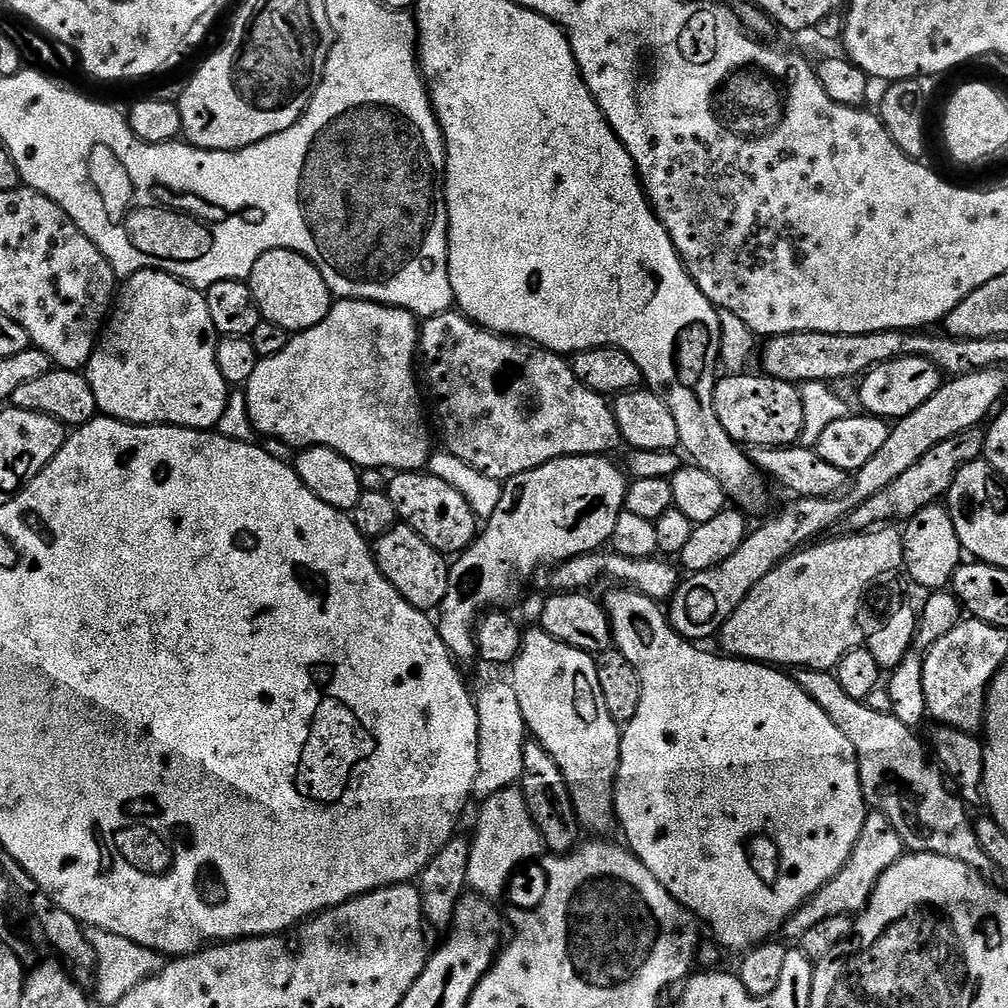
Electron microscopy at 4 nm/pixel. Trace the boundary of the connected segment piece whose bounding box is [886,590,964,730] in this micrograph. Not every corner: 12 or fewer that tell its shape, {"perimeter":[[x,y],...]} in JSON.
{"perimeter":[[950,592],[918,614],[911,650],[886,687],[892,715],[910,729],[927,719],[924,654],[963,619]]}

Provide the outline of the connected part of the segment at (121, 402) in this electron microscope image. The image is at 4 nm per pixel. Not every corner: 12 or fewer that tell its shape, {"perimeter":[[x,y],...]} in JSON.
{"perimeter":[[123,281],[86,369],[128,424],[215,429],[230,385],[204,292]]}

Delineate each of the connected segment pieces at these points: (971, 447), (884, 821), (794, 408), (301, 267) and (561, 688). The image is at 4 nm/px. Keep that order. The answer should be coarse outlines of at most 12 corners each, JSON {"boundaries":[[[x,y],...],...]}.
{"boundaries":[[[983,427],[934,446],[850,512],[852,534],[943,499],[983,455]],[[886,814],[865,815],[852,857],[783,926],[798,942],[855,917],[906,855]],[[724,374],[714,410],[730,438],[791,448],[802,434],[797,385]],[[294,250],[262,254],[246,282],[261,317],[289,334],[334,303]],[[533,626],[510,665],[581,829],[618,828],[622,728],[593,653]]]}

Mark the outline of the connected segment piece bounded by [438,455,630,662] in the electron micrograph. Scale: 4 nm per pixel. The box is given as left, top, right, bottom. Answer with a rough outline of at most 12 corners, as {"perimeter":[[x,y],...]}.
{"perimeter":[[563,456],[503,481],[451,561],[442,642],[477,659],[476,626],[540,564],[599,553],[625,469]]}

